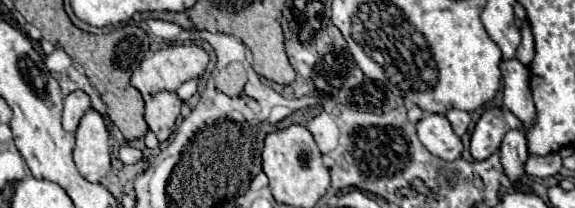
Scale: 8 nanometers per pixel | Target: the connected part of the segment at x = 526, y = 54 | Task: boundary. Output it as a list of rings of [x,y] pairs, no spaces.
[[[524,22],[524,26],[522,26],[522,44],[518,46],[518,50],[516,50],[516,58],[524,64],[524,66],[528,66],[530,62],[532,62],[532,58],[534,58],[534,38],[532,38],[532,34],[530,34],[530,26]]]

